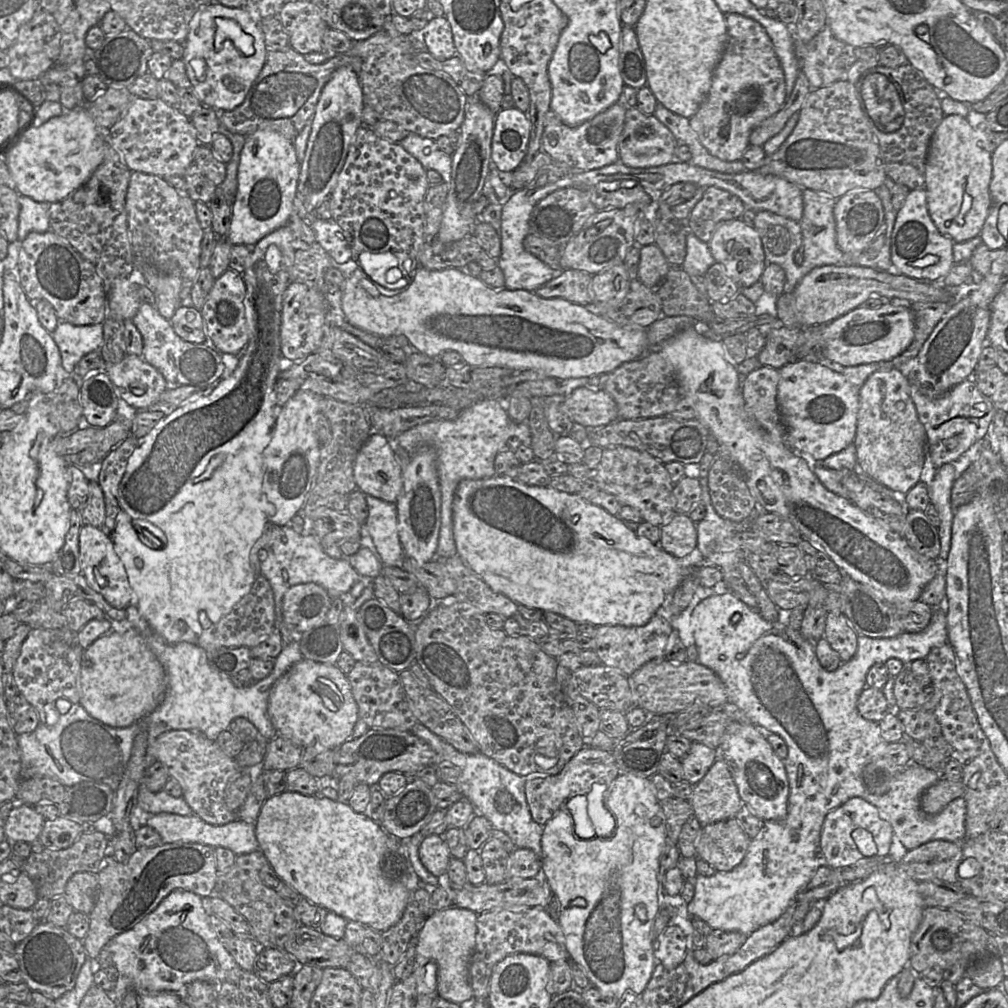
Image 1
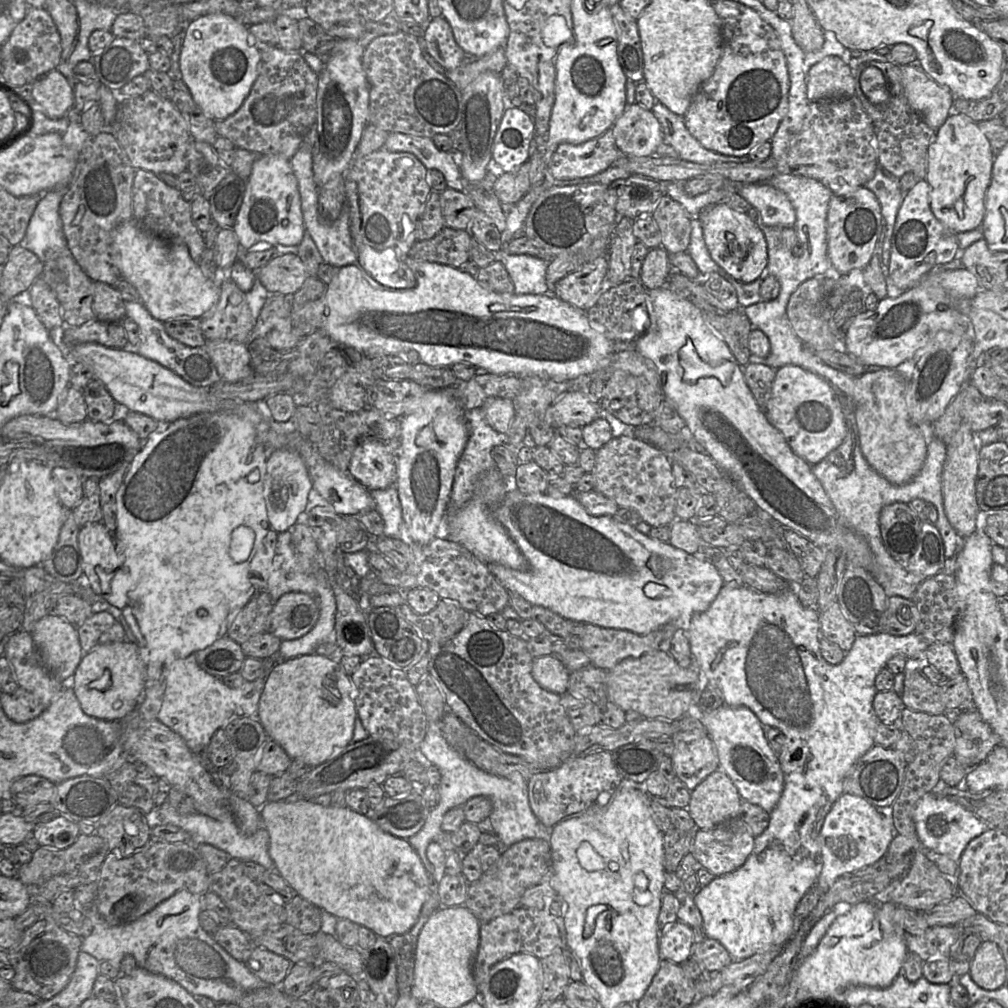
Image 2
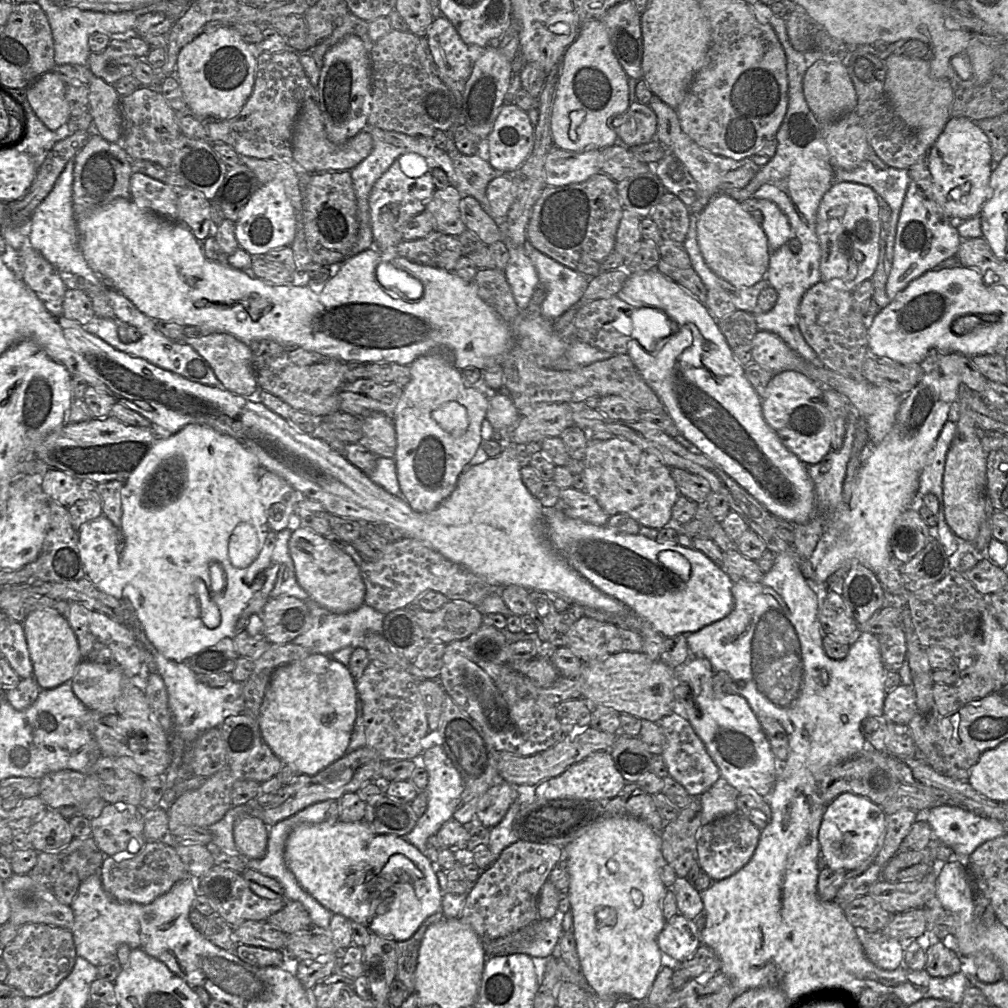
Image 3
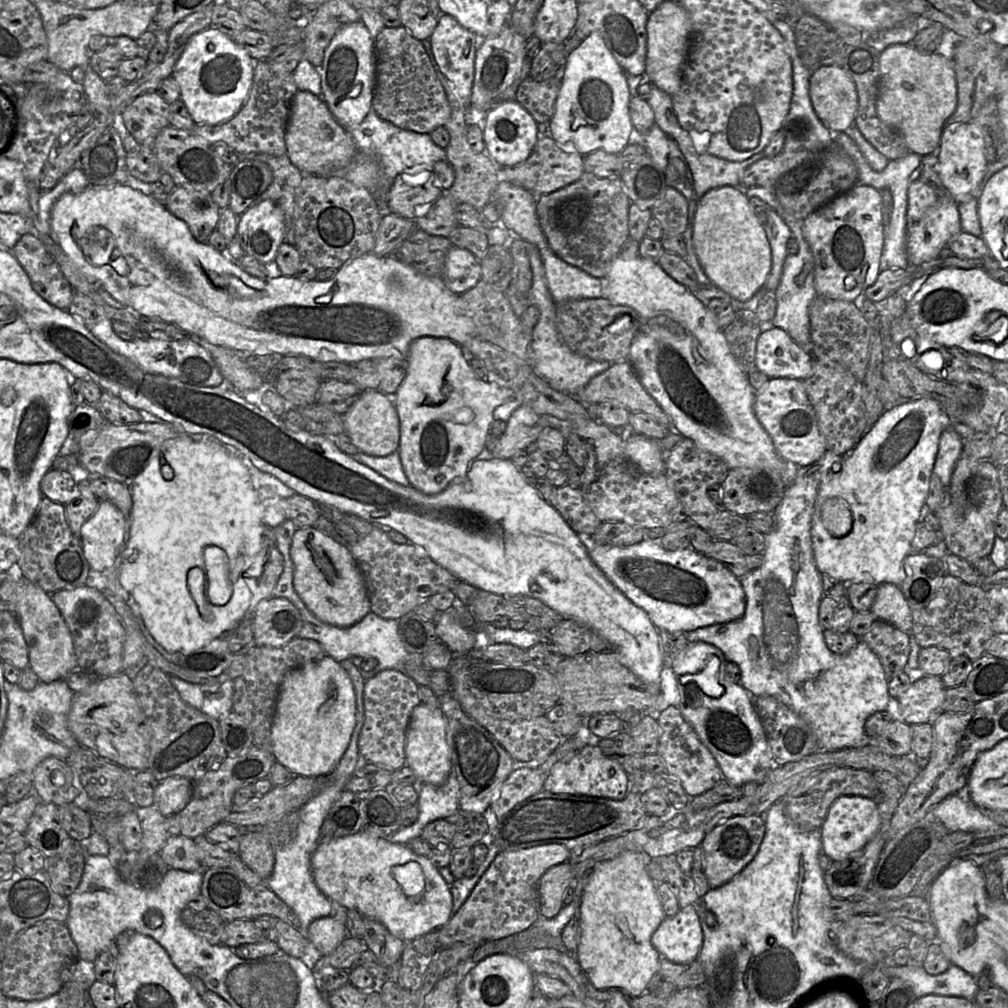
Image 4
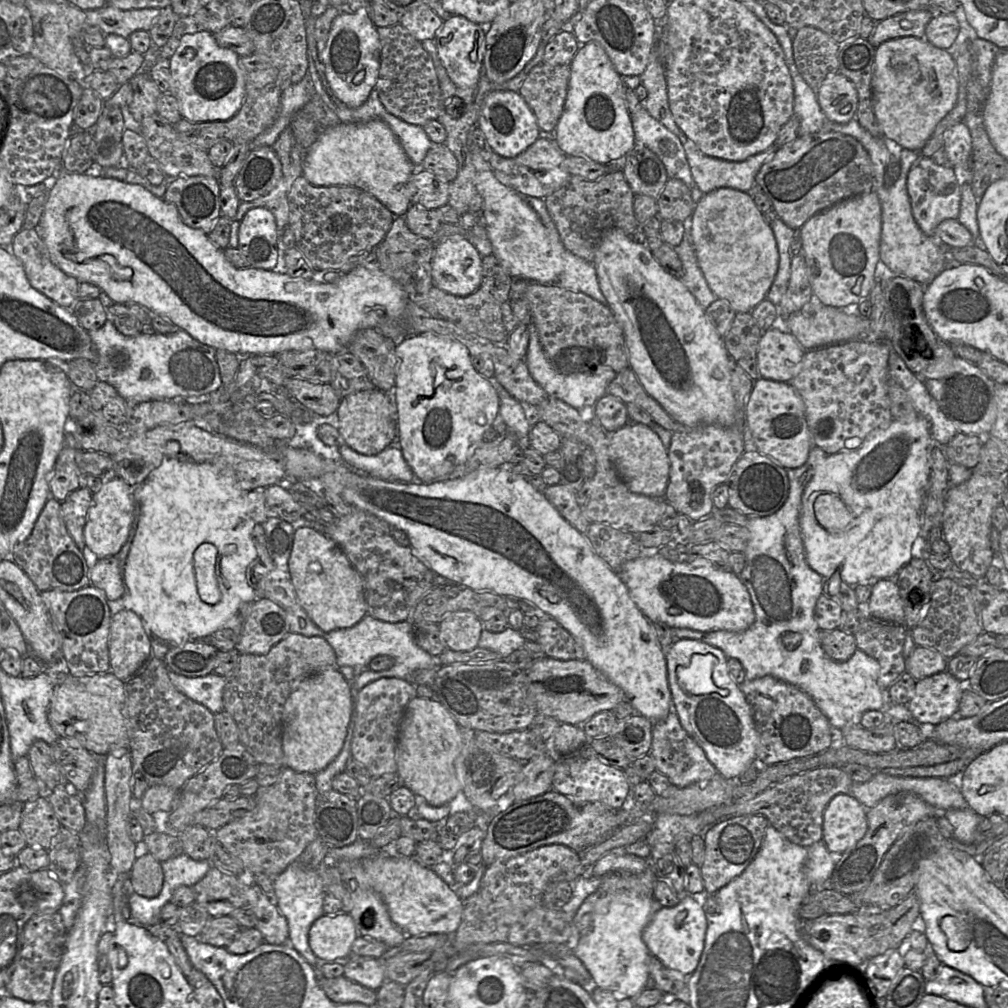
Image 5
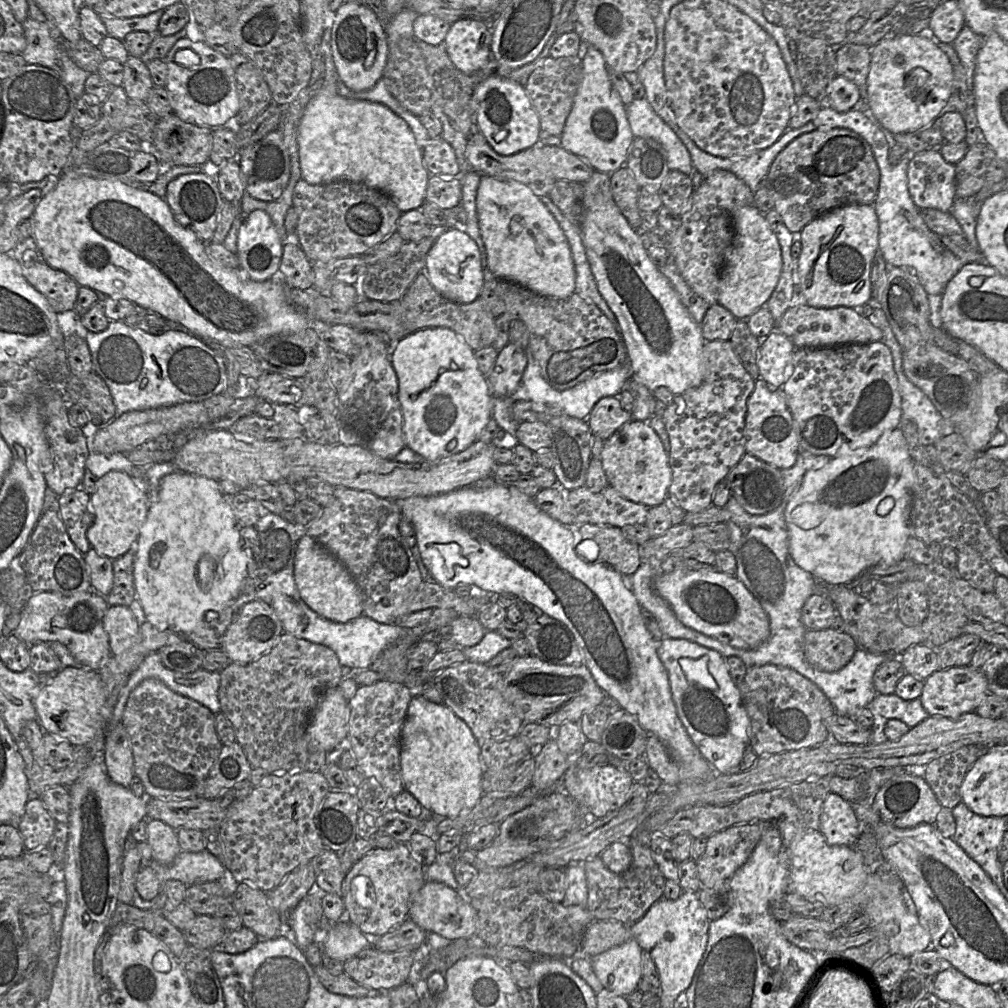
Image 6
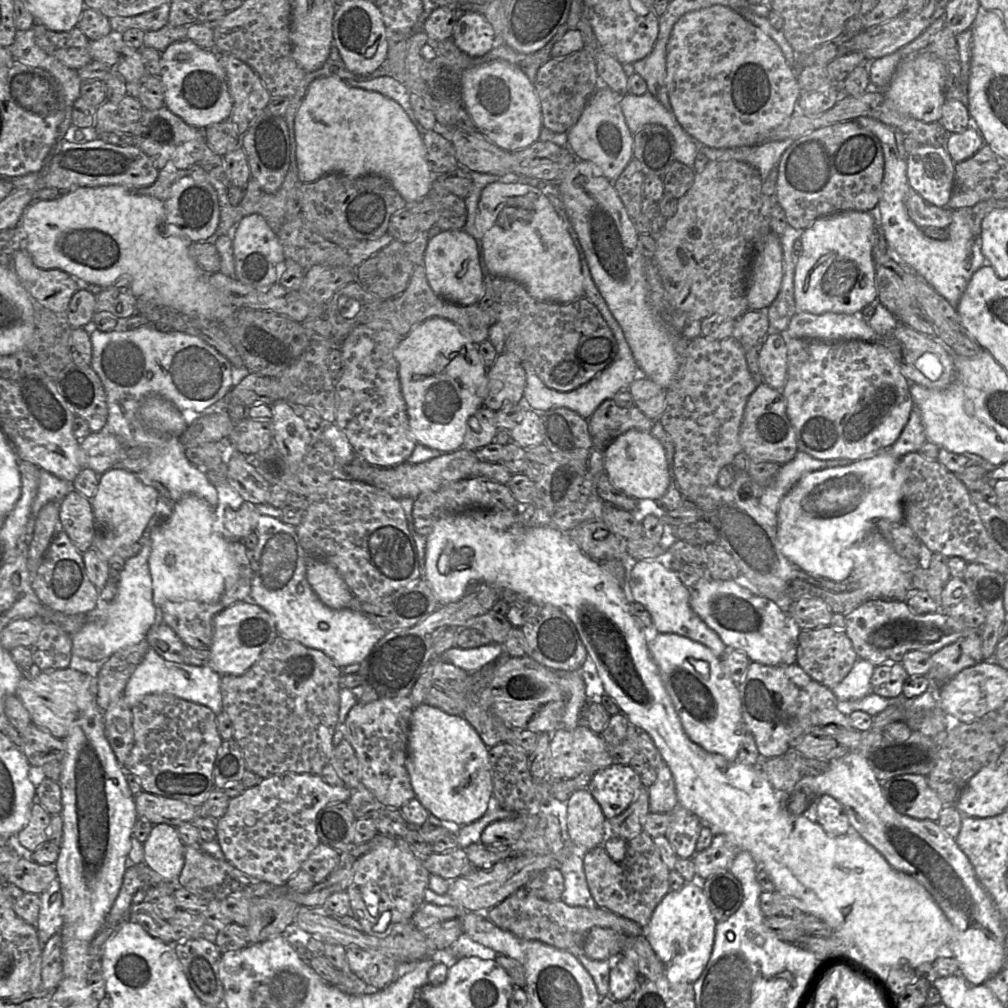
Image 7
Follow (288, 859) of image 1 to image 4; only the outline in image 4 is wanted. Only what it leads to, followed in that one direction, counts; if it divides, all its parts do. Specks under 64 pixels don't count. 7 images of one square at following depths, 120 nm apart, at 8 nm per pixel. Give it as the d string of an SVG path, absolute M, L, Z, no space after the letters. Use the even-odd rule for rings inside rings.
M363 831L334 837L328 842L319 842L311 855L311 869L315 883L329 899L379 921L404 942L439 930L452 917L450 886L429 857L415 854L406 844L392 843ZM409 861L417 862L424 874L425 887L419 902L410 899L391 872L393 866Z

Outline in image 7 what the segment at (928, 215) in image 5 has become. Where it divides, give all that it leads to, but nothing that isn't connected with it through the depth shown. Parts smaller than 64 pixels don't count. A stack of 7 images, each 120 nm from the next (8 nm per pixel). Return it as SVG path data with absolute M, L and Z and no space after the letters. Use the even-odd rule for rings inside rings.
M919 145L908 155L908 184L927 202L947 207L954 186L955 164L945 147Z

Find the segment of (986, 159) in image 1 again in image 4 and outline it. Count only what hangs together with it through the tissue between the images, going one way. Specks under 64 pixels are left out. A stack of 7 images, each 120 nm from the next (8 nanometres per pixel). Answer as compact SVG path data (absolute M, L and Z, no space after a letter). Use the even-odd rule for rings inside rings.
M966 122L945 125L939 149L933 154L938 157L935 169L957 204L979 197L987 164L983 135L975 124Z

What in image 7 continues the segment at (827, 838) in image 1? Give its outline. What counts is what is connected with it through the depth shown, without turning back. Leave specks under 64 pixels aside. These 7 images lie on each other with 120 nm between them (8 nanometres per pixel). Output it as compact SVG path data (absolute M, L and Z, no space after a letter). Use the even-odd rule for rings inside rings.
M822 795L817 799L817 823L831 836L848 833L850 822L842 805L832 796Z

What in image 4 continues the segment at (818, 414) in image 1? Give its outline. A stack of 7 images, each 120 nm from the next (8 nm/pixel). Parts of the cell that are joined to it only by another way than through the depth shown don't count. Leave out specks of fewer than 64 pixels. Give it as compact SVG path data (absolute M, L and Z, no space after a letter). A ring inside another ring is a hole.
M769 379L760 392L755 392L754 412L770 436L778 455L791 466L804 467L813 464L827 450L802 380Z

